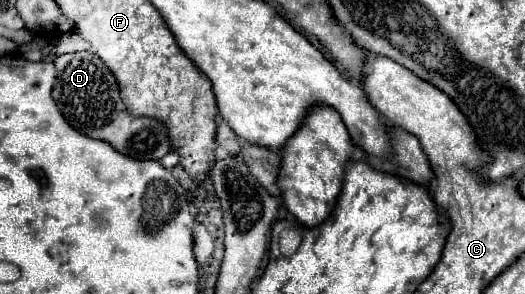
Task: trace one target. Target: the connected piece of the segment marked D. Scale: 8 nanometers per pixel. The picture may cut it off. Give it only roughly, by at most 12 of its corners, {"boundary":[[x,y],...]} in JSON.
{"boundary":[[92,52],[54,60],[52,98],[84,136],[136,160],[170,152],[158,118],[132,116]]}

